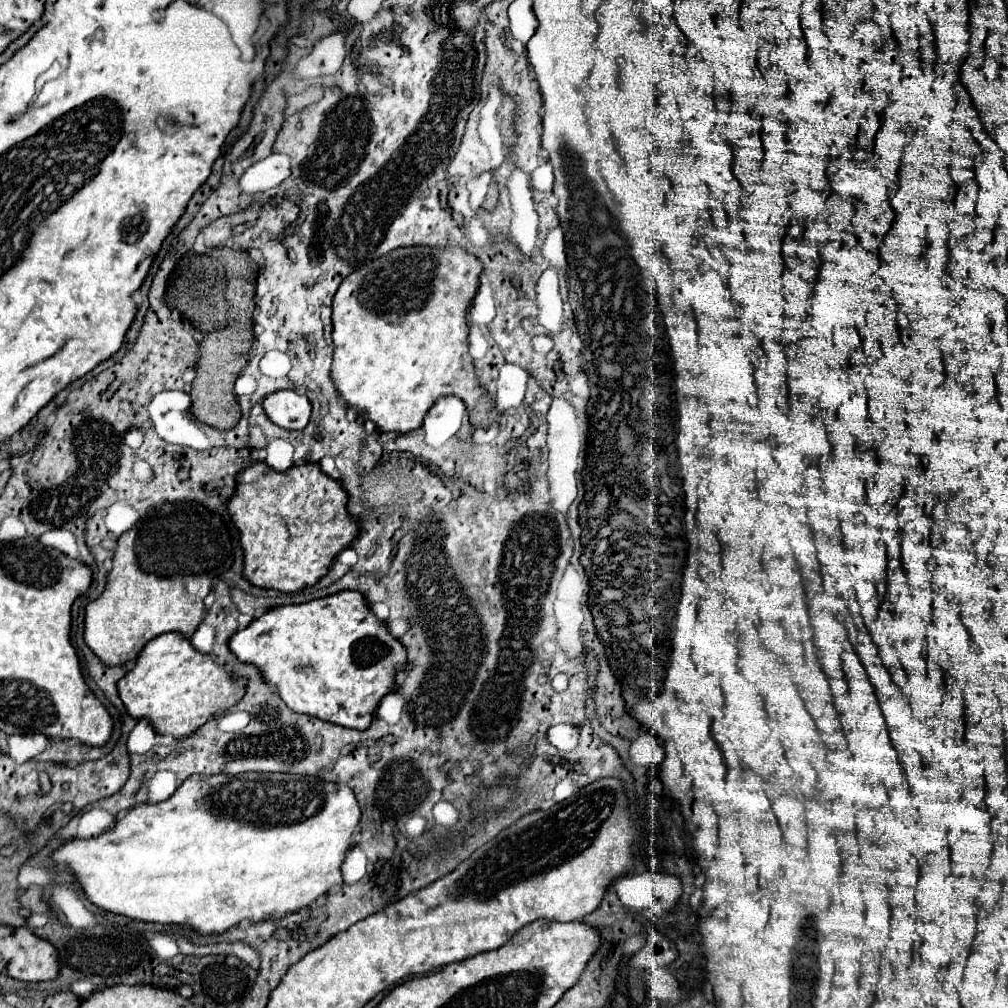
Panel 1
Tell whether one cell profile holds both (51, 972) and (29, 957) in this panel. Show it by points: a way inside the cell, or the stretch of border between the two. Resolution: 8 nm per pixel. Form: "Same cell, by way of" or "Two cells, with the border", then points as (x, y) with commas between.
Same cell, by way of (33, 968)

